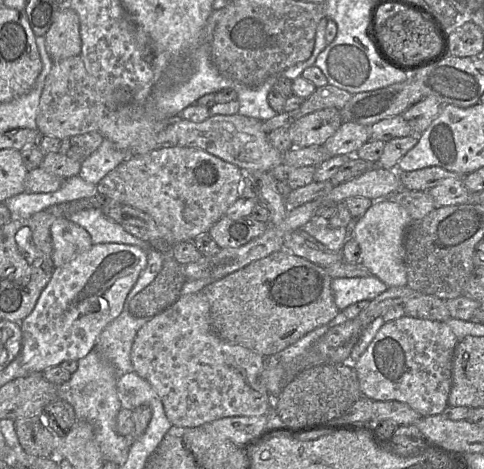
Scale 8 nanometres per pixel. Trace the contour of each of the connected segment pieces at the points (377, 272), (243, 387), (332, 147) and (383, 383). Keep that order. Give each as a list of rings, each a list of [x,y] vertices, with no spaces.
[[[388,200],[374,201],[369,209],[351,224],[351,237],[357,242],[362,253],[362,264],[372,276],[388,287],[407,285],[404,264],[404,236],[412,219],[401,205]]]
[[[201,293],[181,294],[170,307],[148,319],[137,332],[131,349],[131,362],[134,372],[147,380],[155,389],[171,424],[181,427],[198,427],[213,420],[231,416],[265,416],[270,408],[273,408],[273,399],[264,385],[264,358],[250,349],[220,339],[213,332],[210,321],[210,306],[207,298]]]
[[[343,122],[336,133],[324,144],[330,157],[354,156],[370,139],[370,127],[352,122]]]
[[[403,317],[385,322],[367,349],[355,362],[349,362],[355,369],[360,389],[365,397],[374,401],[399,401],[406,403],[422,417],[442,414],[448,406],[452,385],[452,367],[458,338],[452,329],[442,321]]]

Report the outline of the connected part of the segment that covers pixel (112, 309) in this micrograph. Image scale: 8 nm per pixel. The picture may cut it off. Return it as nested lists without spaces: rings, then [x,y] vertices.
[[[100,243],[70,262],[54,267],[51,279],[41,292],[33,311],[20,322],[21,364],[27,373],[41,373],[67,360],[78,361],[94,351],[102,331],[124,310],[126,298],[147,265],[147,251],[135,245]]]

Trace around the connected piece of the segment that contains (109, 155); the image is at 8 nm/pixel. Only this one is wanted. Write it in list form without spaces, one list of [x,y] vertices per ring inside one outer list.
[[[103,140],[100,147],[81,162],[78,176],[97,186],[108,173],[129,157],[127,152],[111,141]]]

